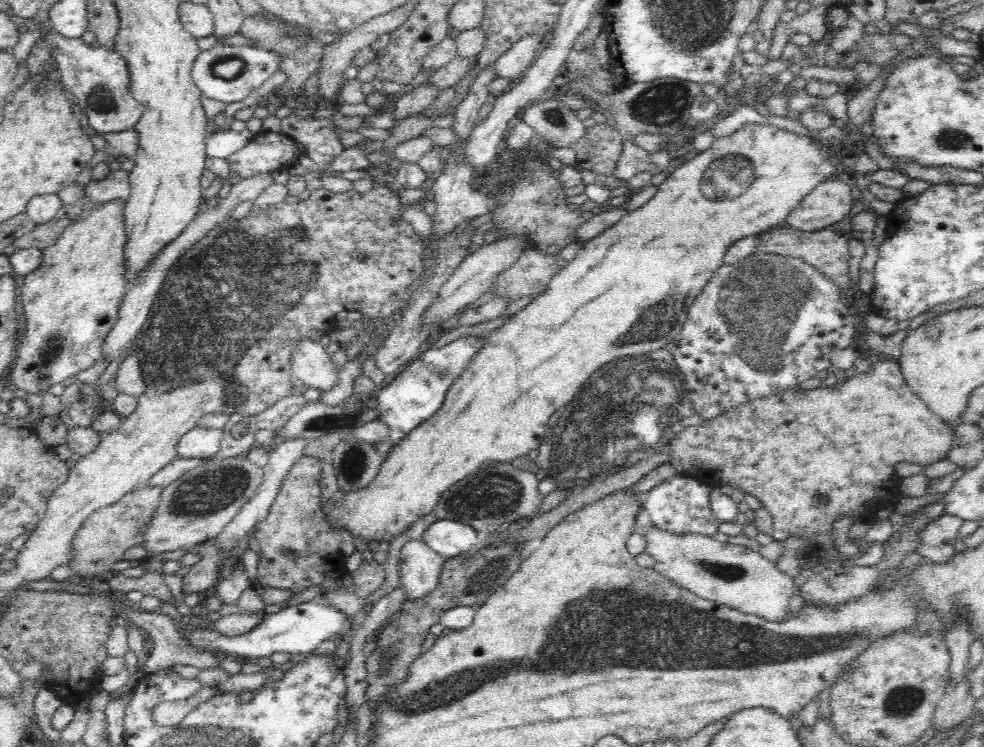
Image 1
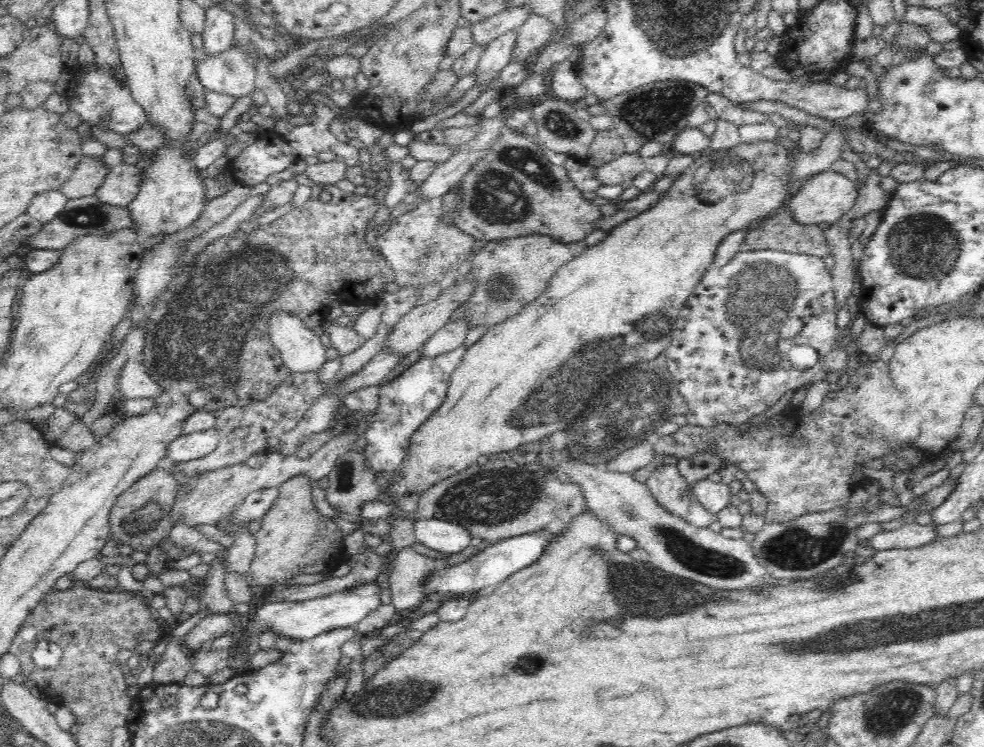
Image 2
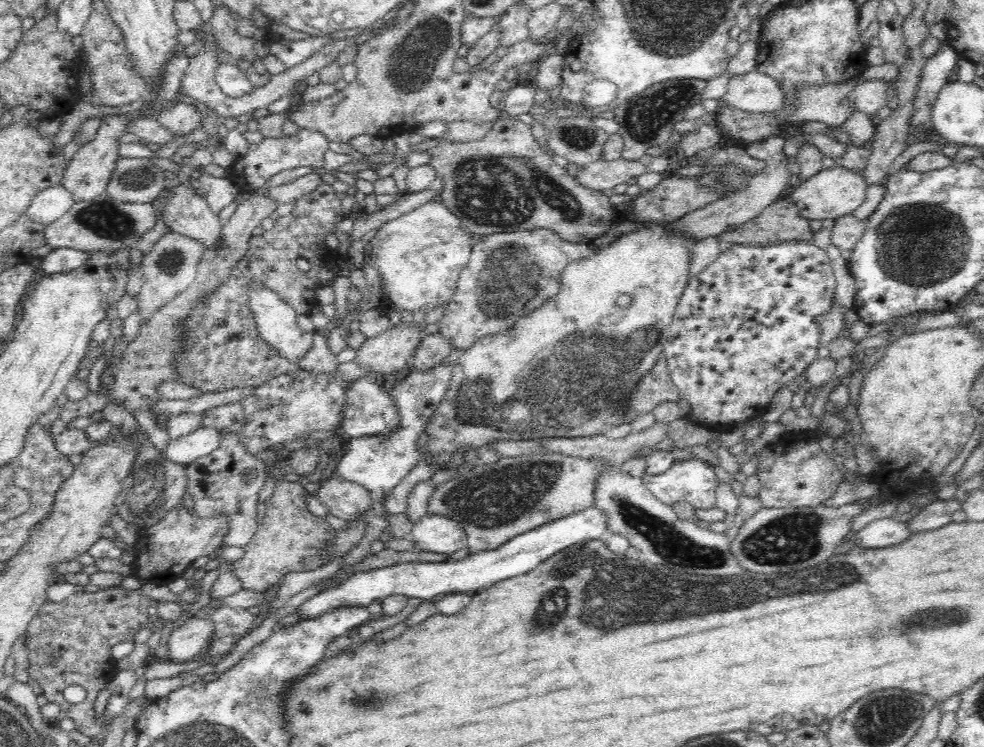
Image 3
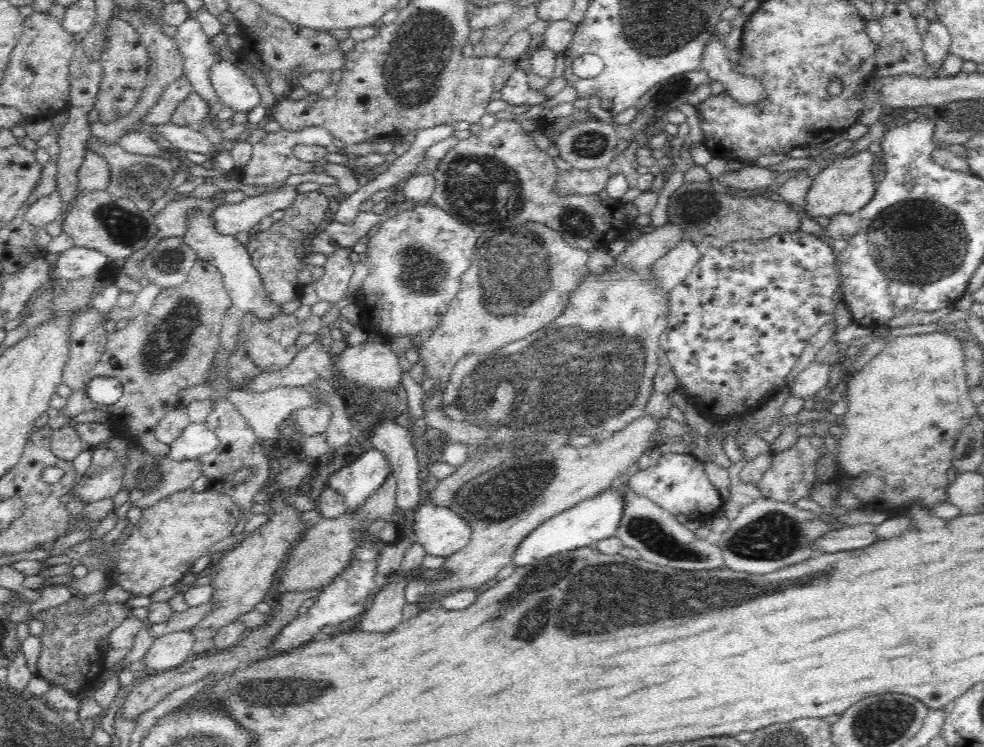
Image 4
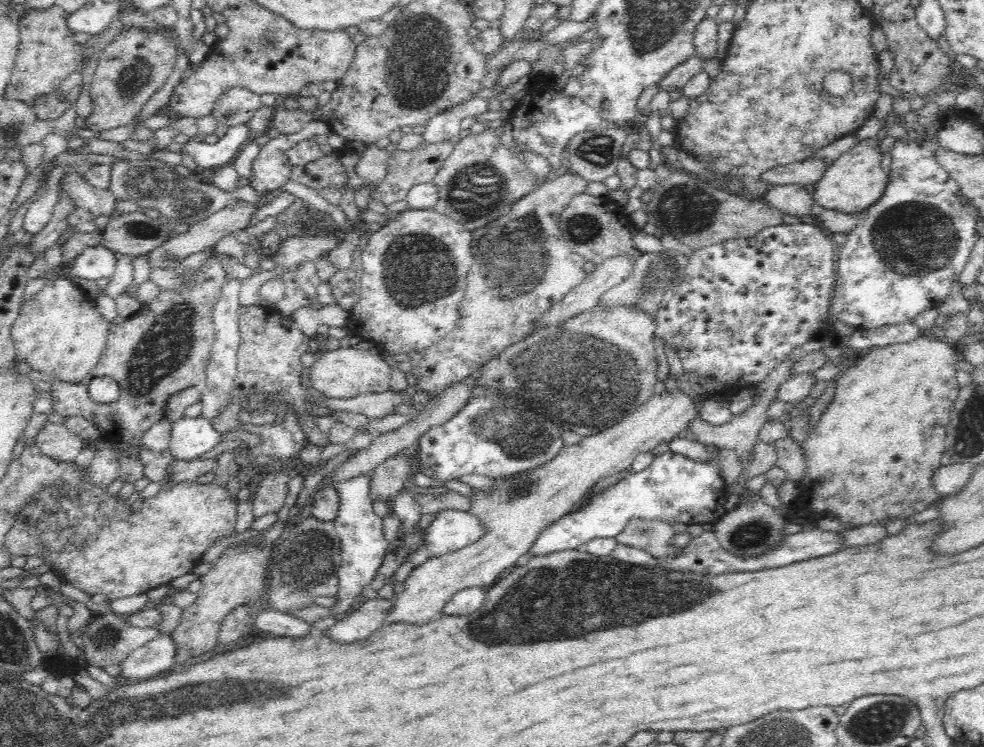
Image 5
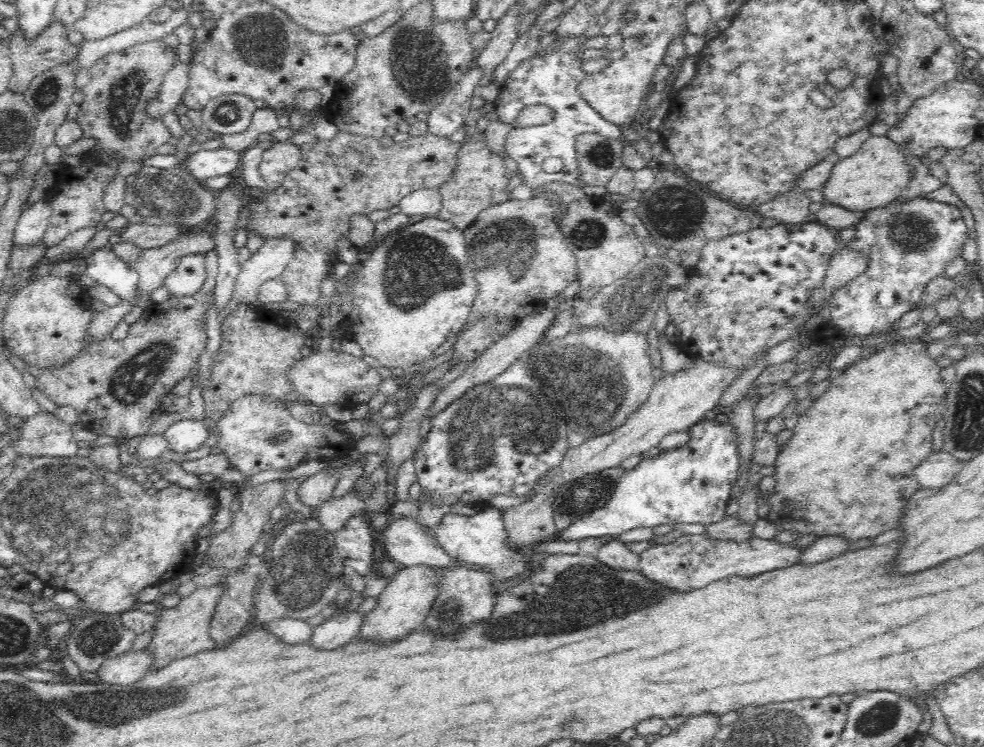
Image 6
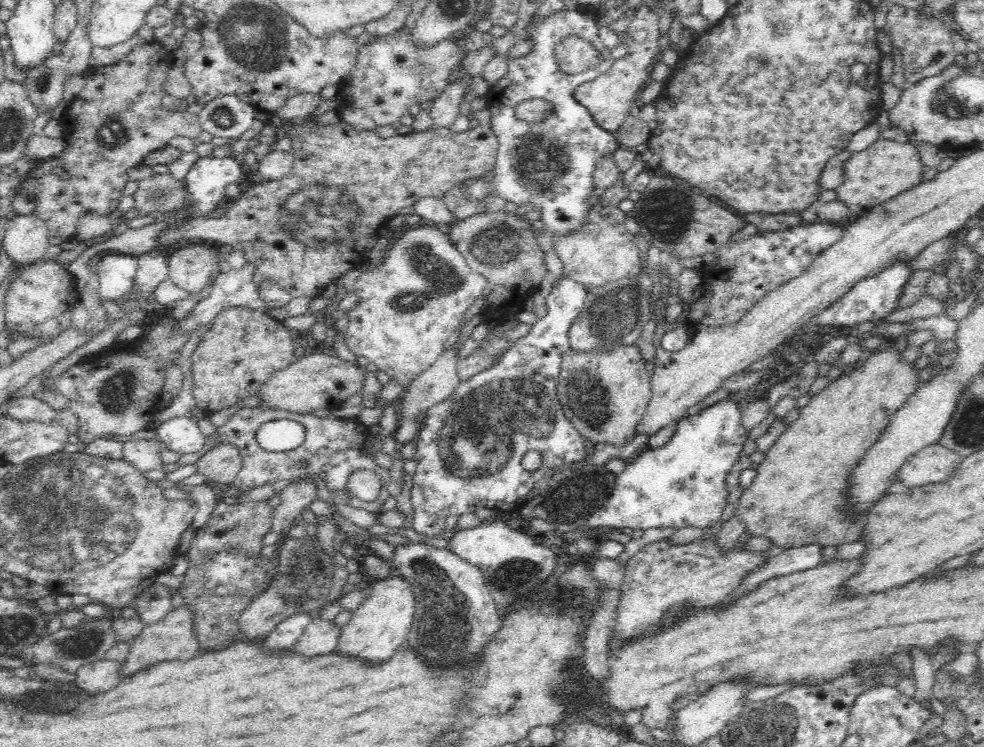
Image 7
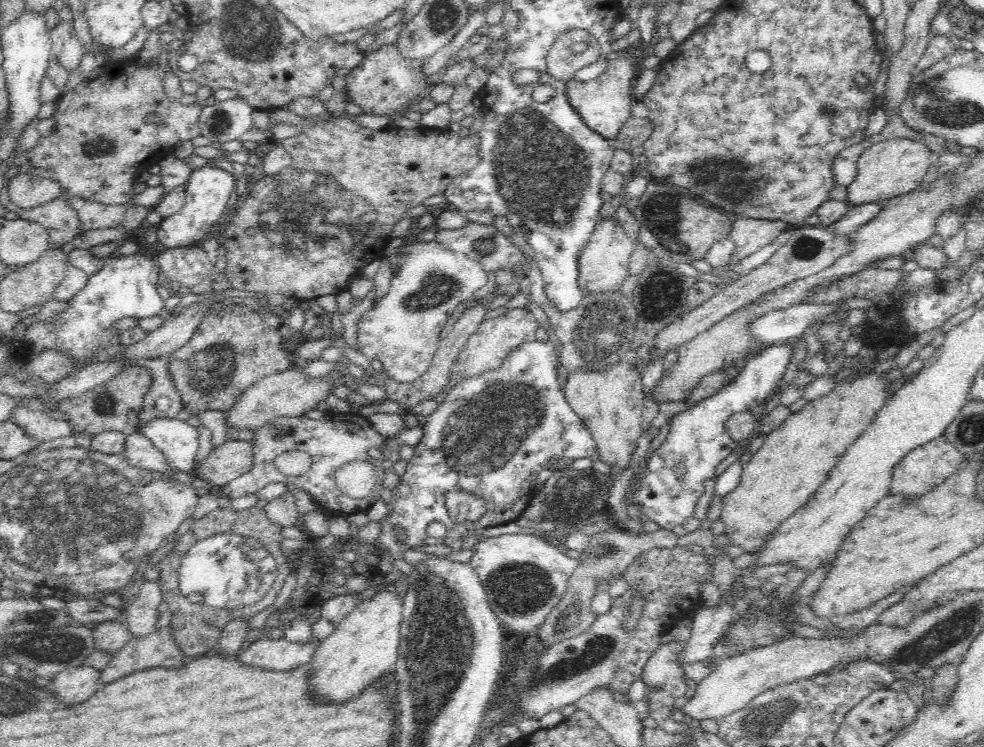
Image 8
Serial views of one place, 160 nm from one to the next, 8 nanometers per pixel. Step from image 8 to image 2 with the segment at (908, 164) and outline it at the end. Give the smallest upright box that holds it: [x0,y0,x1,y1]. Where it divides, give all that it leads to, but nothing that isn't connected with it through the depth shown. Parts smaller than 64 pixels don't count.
[787,170,858,225]

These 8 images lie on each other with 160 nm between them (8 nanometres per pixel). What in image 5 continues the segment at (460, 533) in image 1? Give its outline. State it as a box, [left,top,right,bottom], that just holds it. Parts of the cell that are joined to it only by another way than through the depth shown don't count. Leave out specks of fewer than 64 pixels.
[377,510,484,600]

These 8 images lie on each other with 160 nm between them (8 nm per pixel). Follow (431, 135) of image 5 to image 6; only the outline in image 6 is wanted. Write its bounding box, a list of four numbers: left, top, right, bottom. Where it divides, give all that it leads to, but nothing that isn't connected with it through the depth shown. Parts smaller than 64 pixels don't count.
[427,66,484,137]

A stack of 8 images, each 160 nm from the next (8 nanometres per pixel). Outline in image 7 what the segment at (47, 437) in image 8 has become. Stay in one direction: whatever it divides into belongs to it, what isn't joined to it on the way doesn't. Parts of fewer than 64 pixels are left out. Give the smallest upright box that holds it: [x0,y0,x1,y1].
[6,396,58,424]

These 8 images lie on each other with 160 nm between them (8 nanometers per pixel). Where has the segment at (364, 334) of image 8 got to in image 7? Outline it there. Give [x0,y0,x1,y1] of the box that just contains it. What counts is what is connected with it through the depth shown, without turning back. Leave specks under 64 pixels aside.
[346,222,486,389]

